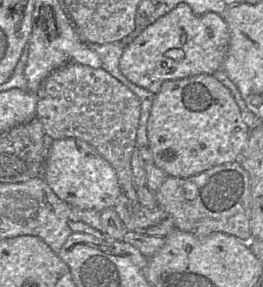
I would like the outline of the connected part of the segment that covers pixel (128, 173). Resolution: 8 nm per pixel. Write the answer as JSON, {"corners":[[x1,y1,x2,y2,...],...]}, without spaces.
{"corners":[[68,63,54,70,35,92,36,113,49,141,76,138,93,147,114,169,121,193,138,205,137,188,131,169,140,119,140,101,125,85,102,68]]}

